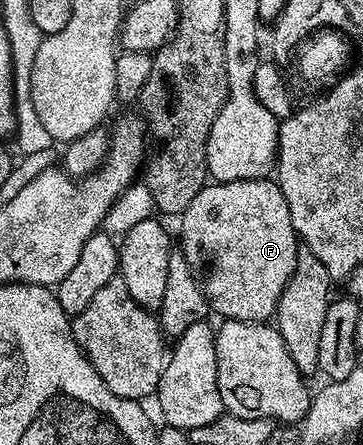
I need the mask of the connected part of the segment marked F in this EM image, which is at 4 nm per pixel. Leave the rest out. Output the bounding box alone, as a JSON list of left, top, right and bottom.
[178,179,298,324]

